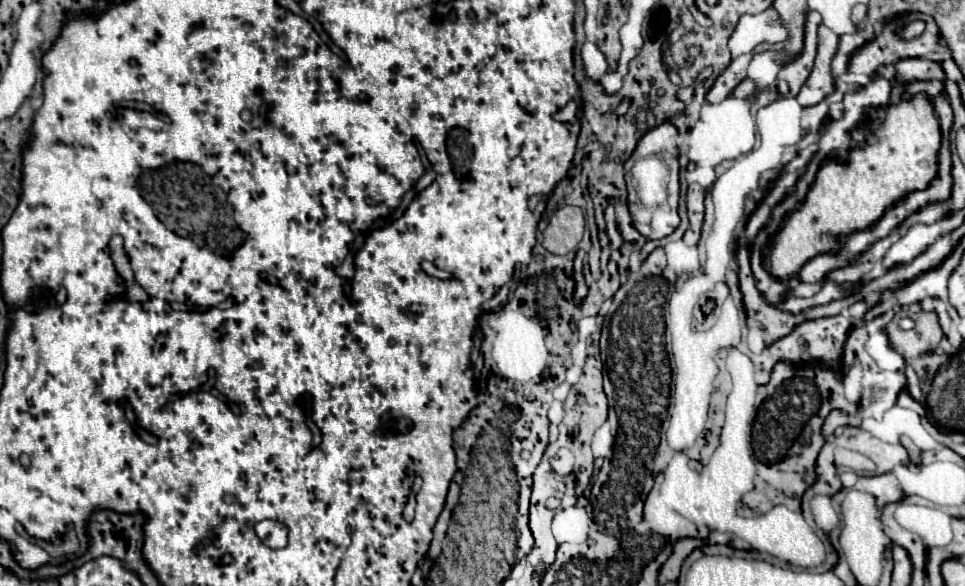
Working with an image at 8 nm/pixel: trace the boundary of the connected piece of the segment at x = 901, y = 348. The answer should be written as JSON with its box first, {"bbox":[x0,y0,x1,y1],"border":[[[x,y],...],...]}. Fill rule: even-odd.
{"bbox":[887,311,943,361],"border":[[[919,311],[909,315],[915,321],[915,327],[909,331],[903,331],[895,325],[887,327],[889,343],[891,347],[901,353],[907,361],[917,361],[921,351],[937,351],[939,341],[943,339],[937,313],[933,311]]]}

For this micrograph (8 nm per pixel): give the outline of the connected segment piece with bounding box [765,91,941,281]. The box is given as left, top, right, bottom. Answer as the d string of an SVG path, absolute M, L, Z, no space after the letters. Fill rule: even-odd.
M903 91L899 103L889 103L885 123L875 137L877 141L851 147L843 163L827 159L819 167L805 201L789 215L779 233L771 239L771 253L765 269L773 277L781 281L797 277L805 259L811 259L821 251L833 251L841 235L873 225L893 203L897 203L897 199L901 199L901 195L925 189L929 179L937 175L941 131L933 103L925 93L911 95Z

